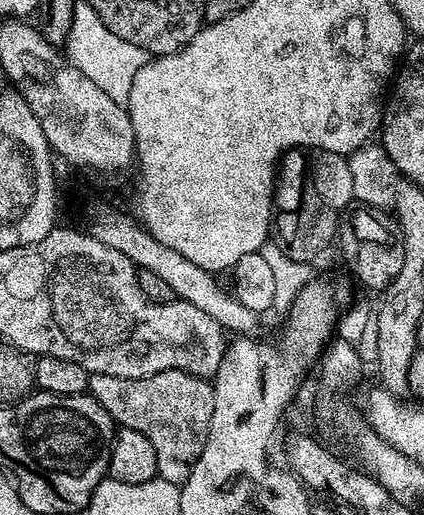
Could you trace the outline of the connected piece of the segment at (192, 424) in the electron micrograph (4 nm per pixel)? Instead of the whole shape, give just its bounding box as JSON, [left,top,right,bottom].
[89,370,215,484]

